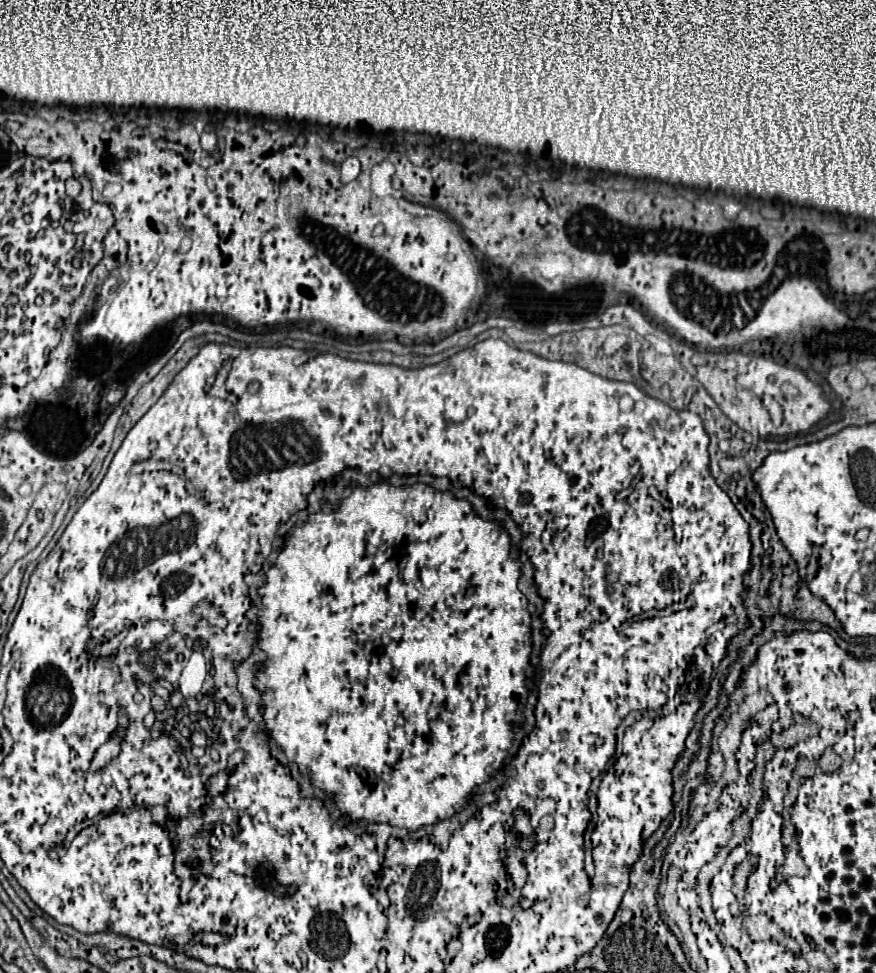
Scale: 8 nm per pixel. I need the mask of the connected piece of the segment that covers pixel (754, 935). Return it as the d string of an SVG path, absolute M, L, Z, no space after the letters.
M768 915L744 917L743 930L749 934L753 941L759 942L774 939L785 945L794 954L798 954L799 952L797 951L801 951L799 944L773 923Z

